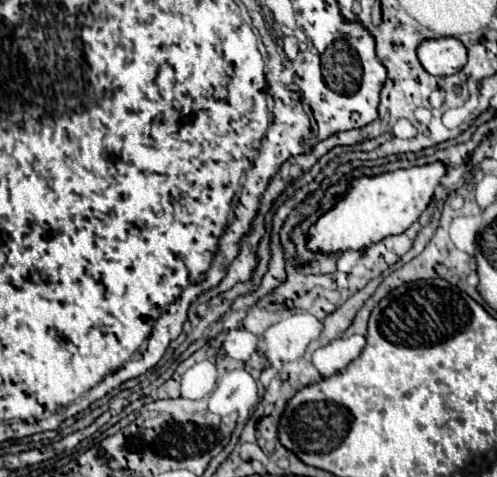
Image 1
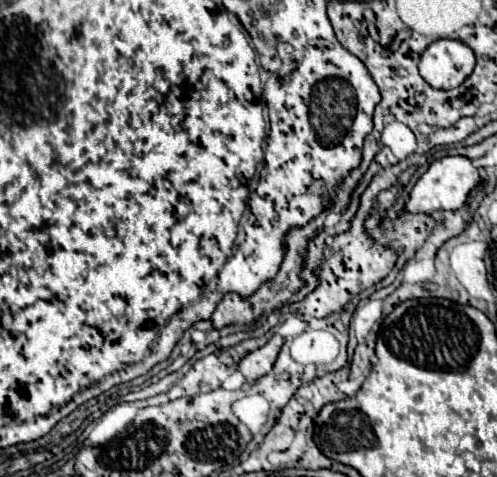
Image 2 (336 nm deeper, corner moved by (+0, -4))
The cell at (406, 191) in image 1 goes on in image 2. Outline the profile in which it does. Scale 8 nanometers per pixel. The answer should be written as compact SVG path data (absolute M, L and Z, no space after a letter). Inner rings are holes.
M455 155L455 157L441 157L435 159L429 169L419 177L415 183L409 203L405 207L405 213L429 213L429 211L445 211L445 209L459 209L467 201L473 187L481 183L477 167L471 163L471 159Z

